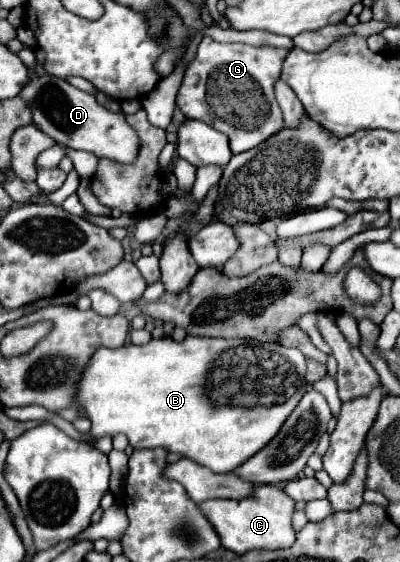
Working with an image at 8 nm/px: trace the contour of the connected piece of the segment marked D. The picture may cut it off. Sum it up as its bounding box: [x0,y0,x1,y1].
[20,75,140,163]

